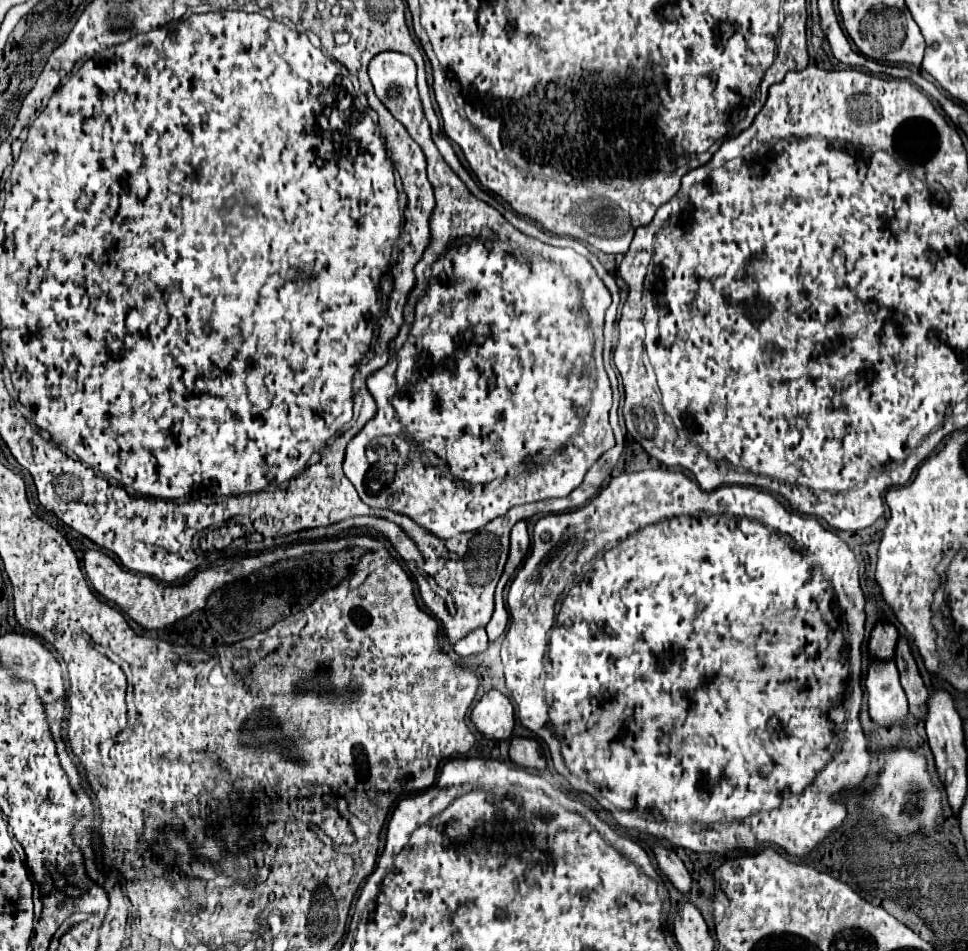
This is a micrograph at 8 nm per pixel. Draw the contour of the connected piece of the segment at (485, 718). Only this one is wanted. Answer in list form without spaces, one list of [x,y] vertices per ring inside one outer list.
[[[491,689],[481,697],[481,701],[471,711],[471,721],[487,739],[509,739],[515,717],[513,705],[507,695]]]

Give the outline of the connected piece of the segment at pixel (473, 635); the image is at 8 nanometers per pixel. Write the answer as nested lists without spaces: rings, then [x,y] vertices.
[[[479,627],[479,629],[475,629],[475,631],[469,631],[463,639],[459,639],[453,649],[455,649],[461,657],[469,657],[469,655],[475,655],[475,653],[485,651],[485,649],[487,649],[487,643],[489,643],[487,633],[485,633],[483,627]]]

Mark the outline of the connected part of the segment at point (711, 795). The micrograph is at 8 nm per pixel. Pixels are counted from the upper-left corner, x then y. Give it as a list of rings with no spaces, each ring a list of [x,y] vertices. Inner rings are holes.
[[[663,469],[621,473],[619,477],[613,477],[609,485],[603,487],[583,507],[567,513],[551,513],[539,519],[533,531],[533,545],[529,549],[529,555],[523,567],[517,571],[515,581],[511,583],[507,595],[511,623],[502,641],[500,656],[505,665],[507,689],[511,691],[519,709],[519,721],[523,727],[527,727],[537,737],[541,737],[549,747],[549,751],[551,751],[551,741],[555,743],[555,739],[559,739],[559,773],[571,783],[573,789],[593,795],[605,809],[613,813],[617,823],[623,827],[635,827],[643,833],[669,839],[673,845],[699,853],[707,853],[707,851],[725,853],[733,849],[755,849],[763,843],[775,843],[783,847],[787,853],[801,857],[809,853],[831,829],[841,825],[841,821],[847,815],[845,805],[841,803],[843,799],[841,793],[857,787],[869,771],[867,739],[859,723],[859,709],[863,697],[863,691],[859,687],[859,677],[861,677],[859,645],[864,639],[866,615],[865,594],[861,591],[860,576],[857,571],[859,567],[855,555],[845,545],[845,541],[841,541],[835,533],[823,529],[817,519],[803,517],[783,507],[767,491],[743,487],[743,485],[721,485],[713,491],[705,491],[699,487],[697,481],[691,481],[687,475],[679,471],[663,471]],[[731,489],[737,489],[735,505],[741,509],[739,511],[741,515],[771,515],[771,519],[755,521],[755,519],[735,519],[735,515],[727,515],[731,513],[731,499],[733,499]],[[703,511],[723,511],[725,515],[713,515]],[[637,523],[653,523],[653,525],[647,525],[637,531]],[[553,569],[579,569],[579,575],[575,575],[571,591],[567,591],[567,597],[563,599],[557,617],[555,617],[555,601],[559,595],[559,587],[549,585],[551,577],[555,575]],[[839,609],[847,611],[847,625],[843,623]],[[849,691],[851,691],[851,707],[847,707],[847,719],[843,719],[843,709],[845,709],[843,695]]]

